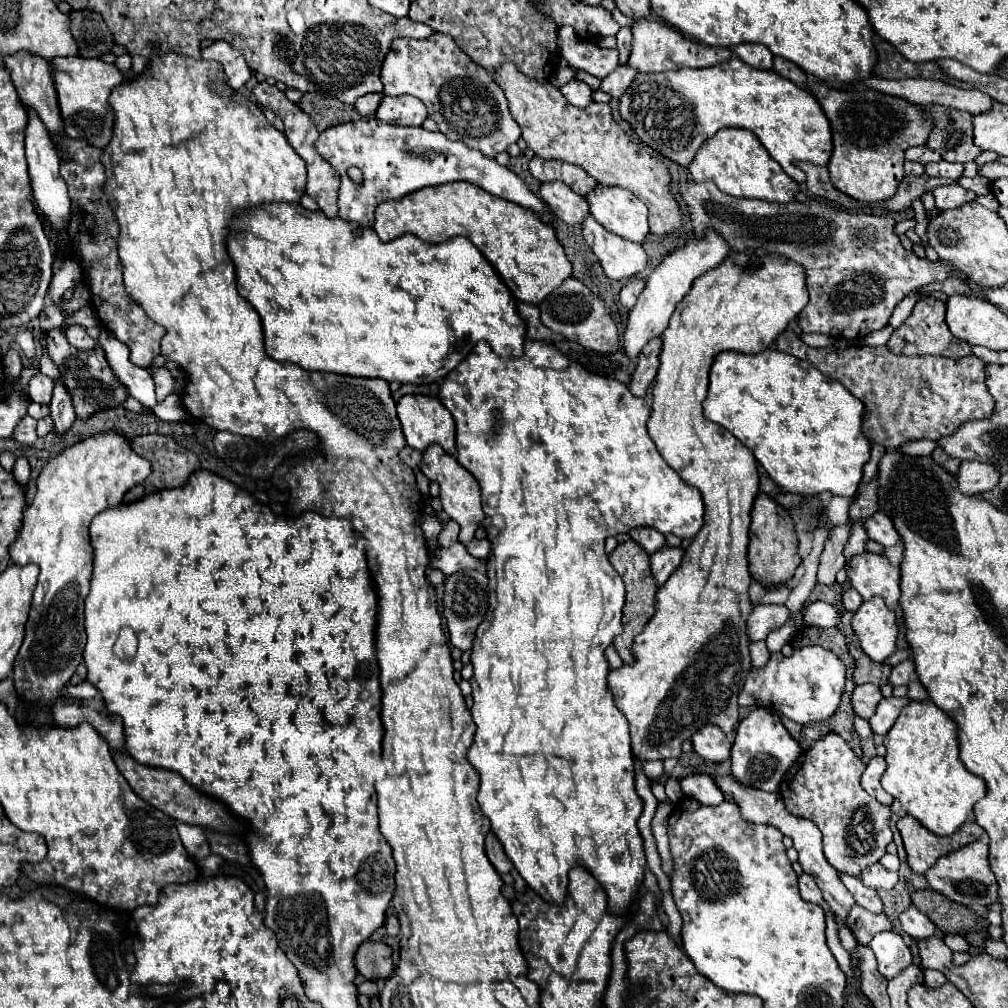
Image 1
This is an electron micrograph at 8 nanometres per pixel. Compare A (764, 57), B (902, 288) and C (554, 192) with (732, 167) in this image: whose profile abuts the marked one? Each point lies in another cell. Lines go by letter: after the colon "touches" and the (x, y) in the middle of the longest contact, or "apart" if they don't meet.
A: apart
B: touches (741, 197)
C: apart

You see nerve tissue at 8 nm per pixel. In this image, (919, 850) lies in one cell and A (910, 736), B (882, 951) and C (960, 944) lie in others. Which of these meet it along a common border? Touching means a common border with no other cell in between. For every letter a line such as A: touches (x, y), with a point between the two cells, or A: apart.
A: touches (932, 831)
B: apart
C: apart

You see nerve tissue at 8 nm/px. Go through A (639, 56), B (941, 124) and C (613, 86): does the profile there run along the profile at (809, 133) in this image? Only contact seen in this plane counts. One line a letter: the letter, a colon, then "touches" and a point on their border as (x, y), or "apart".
A: touches (685, 67)
B: apart
C: touches (629, 86)

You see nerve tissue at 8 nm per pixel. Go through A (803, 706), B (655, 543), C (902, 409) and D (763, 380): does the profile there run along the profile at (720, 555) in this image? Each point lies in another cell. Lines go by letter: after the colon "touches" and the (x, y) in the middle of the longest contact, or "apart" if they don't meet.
A: touches (742, 687)
B: apart
C: touches (779, 335)
D: touches (706, 395)

